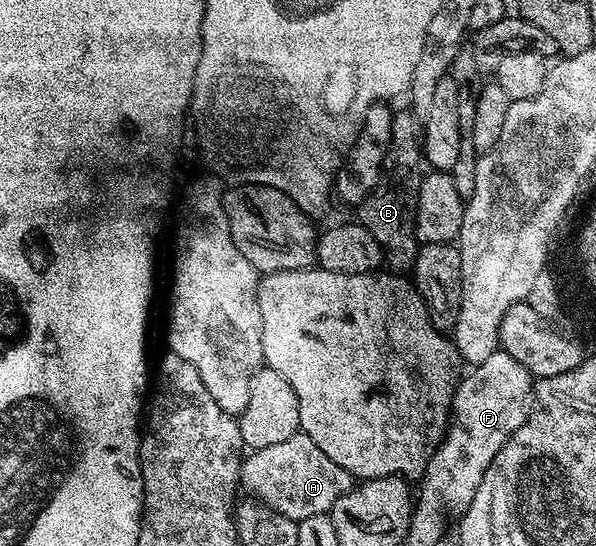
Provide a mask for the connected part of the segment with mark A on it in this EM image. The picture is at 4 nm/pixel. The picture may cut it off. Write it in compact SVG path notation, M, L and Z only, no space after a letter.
M301 432L269 448L250 450L242 459L240 482L255 499L297 523L308 516L329 514L336 500L352 489L352 475L340 468L336 460L328 460L310 437Z

